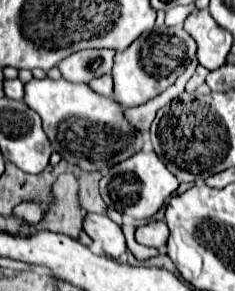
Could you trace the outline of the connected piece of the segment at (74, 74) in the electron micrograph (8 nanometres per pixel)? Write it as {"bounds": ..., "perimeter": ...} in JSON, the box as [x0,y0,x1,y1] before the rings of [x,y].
{"bounds":[57,49,117,83],"perimeter":[[[87,49],[87,51],[77,51],[69,57],[65,57],[57,67],[61,75],[67,81],[77,81],[77,83],[89,83],[95,77],[101,77],[111,71],[113,67],[113,57],[117,51],[113,49]]]}

